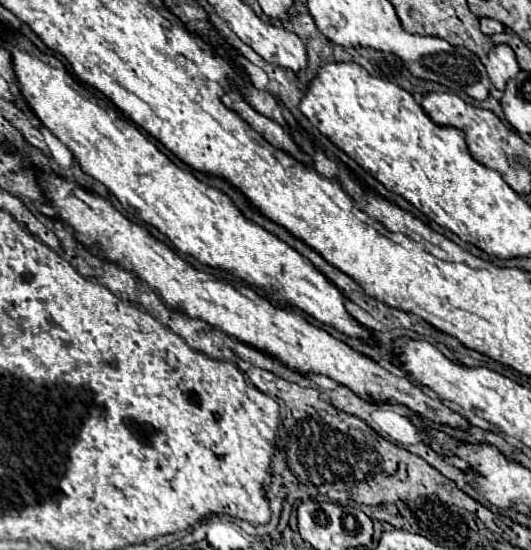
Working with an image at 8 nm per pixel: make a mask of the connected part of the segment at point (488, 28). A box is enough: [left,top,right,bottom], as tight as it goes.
[481,17,505,35]

